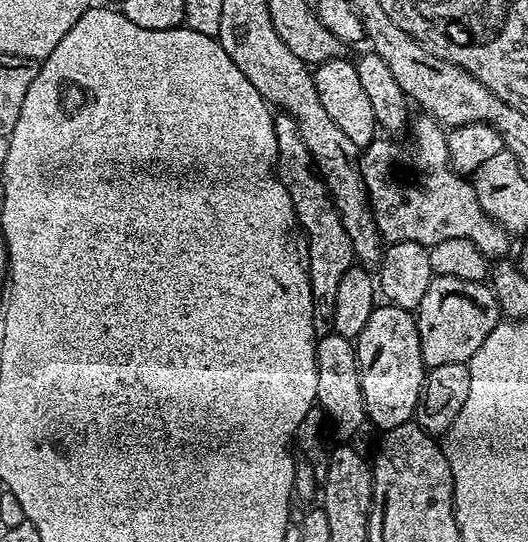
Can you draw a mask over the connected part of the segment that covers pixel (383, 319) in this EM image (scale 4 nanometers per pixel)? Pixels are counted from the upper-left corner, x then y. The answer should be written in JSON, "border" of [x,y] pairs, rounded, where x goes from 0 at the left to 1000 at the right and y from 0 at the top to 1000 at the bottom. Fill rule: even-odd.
{"border":[[[737,563],[710,565],[705,585],[697,585],[689,607],[682,607],[674,646],[695,775],[723,799],[778,779],[811,683],[795,651],[786,576]]]}

